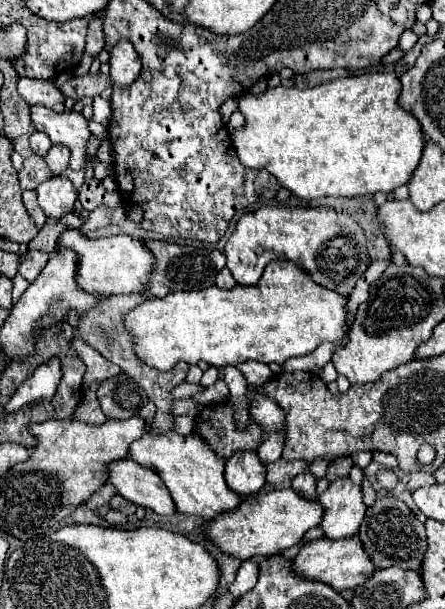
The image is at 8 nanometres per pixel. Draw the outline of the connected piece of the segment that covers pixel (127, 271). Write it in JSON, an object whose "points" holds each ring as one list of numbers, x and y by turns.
{"points":[[64,231,58,237,58,249,72,249,78,255,78,271,76,283,84,291,102,293,102,295,120,295,132,291,144,291,150,279,150,269,154,265,154,257,150,257,148,249,142,247,142,241,130,235,112,235,90,239,80,231]]}

